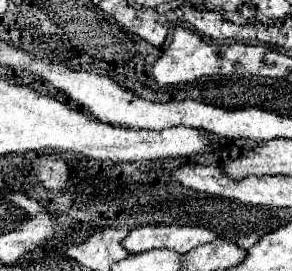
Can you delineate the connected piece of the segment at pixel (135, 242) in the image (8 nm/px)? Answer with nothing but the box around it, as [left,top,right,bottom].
[121,226,219,254]

